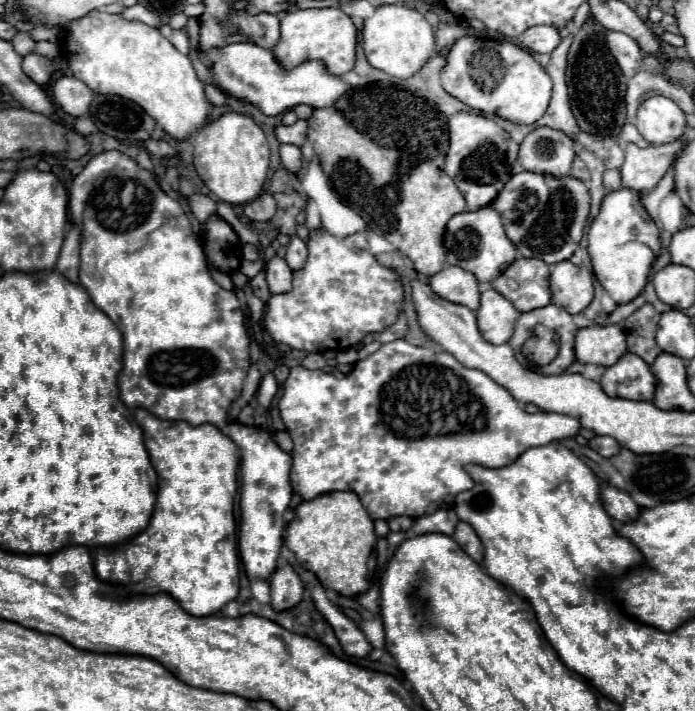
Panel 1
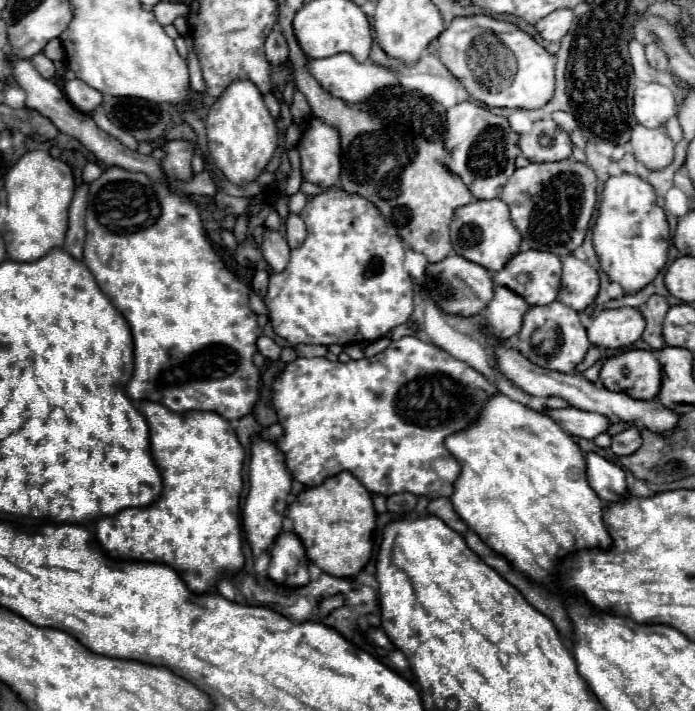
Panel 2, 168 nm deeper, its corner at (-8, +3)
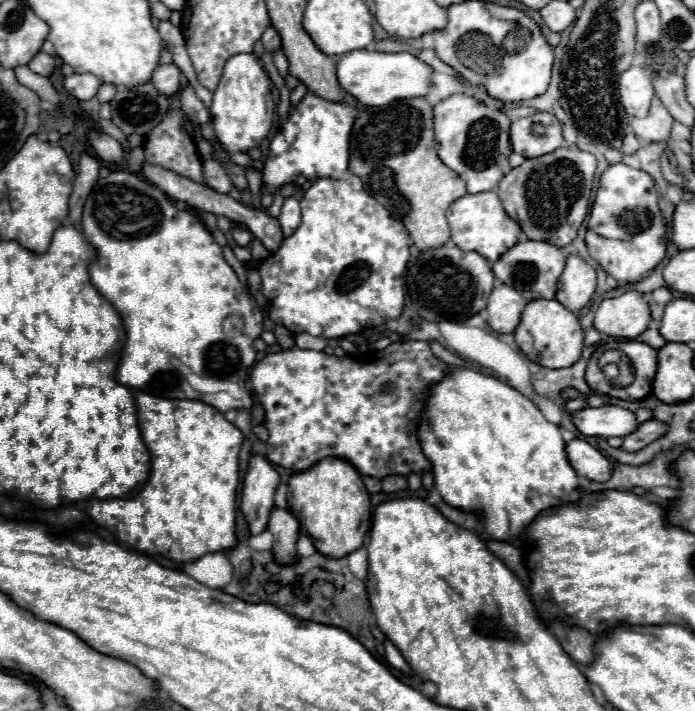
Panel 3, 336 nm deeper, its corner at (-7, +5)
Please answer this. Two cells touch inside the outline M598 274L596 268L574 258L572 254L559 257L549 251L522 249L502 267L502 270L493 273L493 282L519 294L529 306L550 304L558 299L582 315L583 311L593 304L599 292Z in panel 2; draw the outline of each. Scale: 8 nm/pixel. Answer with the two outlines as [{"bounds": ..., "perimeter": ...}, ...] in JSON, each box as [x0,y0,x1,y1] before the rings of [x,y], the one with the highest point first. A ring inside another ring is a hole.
[{"bounds":[493,249,562,306],"perimeter":[[[522,249],[502,267],[502,270],[493,273],[493,282],[519,294],[529,306],[539,306],[555,302],[562,283],[562,275],[561,257],[557,254],[544,250]]]},{"bounds":[557,254,599,315],"perimeter":[[[572,254],[561,257],[561,263],[563,275],[557,299],[582,315],[597,297],[599,273],[596,268],[574,258]]]}]

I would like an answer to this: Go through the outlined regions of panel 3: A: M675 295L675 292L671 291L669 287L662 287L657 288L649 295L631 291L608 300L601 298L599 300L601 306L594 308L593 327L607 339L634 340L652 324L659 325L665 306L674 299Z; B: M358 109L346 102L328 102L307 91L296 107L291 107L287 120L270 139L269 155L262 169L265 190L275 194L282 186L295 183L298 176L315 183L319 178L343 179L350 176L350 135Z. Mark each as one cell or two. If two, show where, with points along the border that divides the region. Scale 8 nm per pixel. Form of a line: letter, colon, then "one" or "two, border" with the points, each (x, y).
A: two, border (646, 295), (649, 309), (653, 323)
B: one

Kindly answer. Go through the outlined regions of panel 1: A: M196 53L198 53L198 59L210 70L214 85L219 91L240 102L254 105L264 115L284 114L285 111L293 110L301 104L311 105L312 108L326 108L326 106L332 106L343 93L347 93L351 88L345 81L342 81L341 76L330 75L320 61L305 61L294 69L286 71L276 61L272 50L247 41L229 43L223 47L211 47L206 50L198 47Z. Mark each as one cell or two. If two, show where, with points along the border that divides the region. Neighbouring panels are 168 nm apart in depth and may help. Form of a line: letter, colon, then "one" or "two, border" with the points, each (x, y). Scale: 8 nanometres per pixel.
A: one

